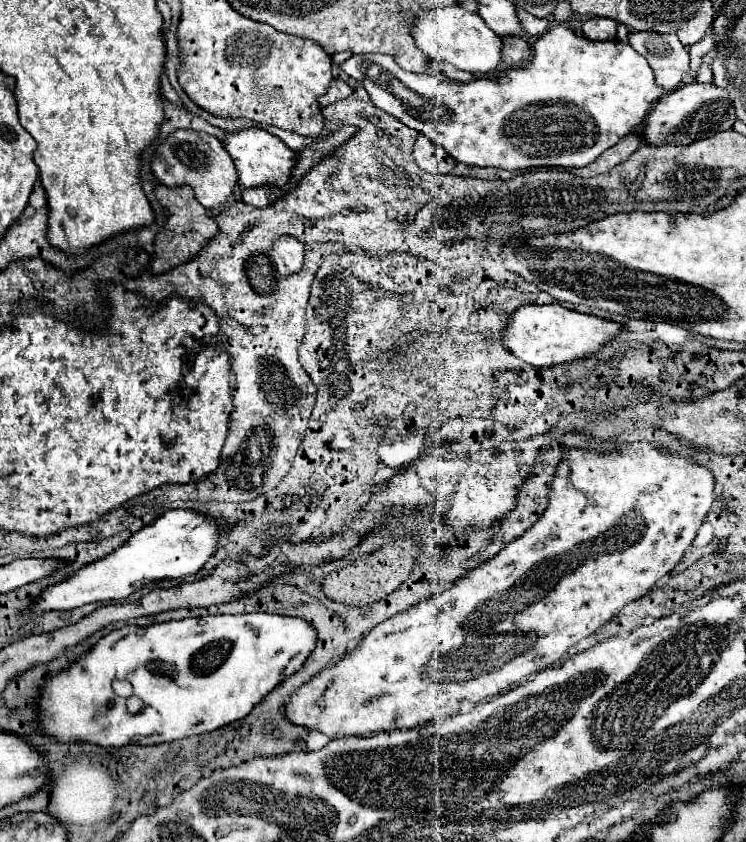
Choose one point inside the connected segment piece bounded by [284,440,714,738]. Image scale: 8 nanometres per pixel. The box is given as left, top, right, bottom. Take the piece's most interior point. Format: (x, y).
(618, 520)

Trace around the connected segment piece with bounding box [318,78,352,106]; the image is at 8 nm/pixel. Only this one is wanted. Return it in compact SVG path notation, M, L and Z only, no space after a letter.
M334 78L334 82L332 82L330 88L328 88L328 92L322 94L322 96L318 98L318 102L320 102L320 106L326 106L326 104L332 104L332 102L336 102L336 100L342 100L342 98L346 98L346 96L350 96L350 94L352 94L352 88L350 88L344 80Z

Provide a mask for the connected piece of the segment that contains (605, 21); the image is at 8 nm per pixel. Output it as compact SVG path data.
M590 18L582 24L582 34L588 40L614 40L616 22L610 18Z

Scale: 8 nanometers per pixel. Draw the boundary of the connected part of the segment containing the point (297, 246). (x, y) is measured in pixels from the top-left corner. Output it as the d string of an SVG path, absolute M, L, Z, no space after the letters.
M278 238L268 252L272 264L280 274L296 274L302 270L304 264L304 244L296 238Z

